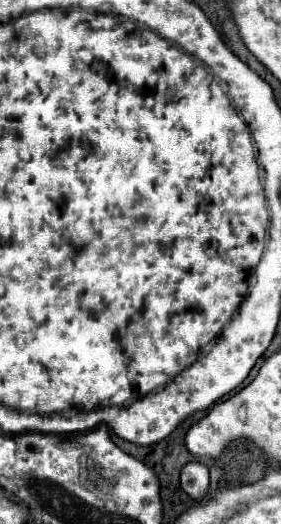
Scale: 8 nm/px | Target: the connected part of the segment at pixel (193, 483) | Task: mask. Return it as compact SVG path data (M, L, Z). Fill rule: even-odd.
M192 461L186 463L180 471L180 487L192 497L192 499L202 499L208 489L208 469L206 465Z

